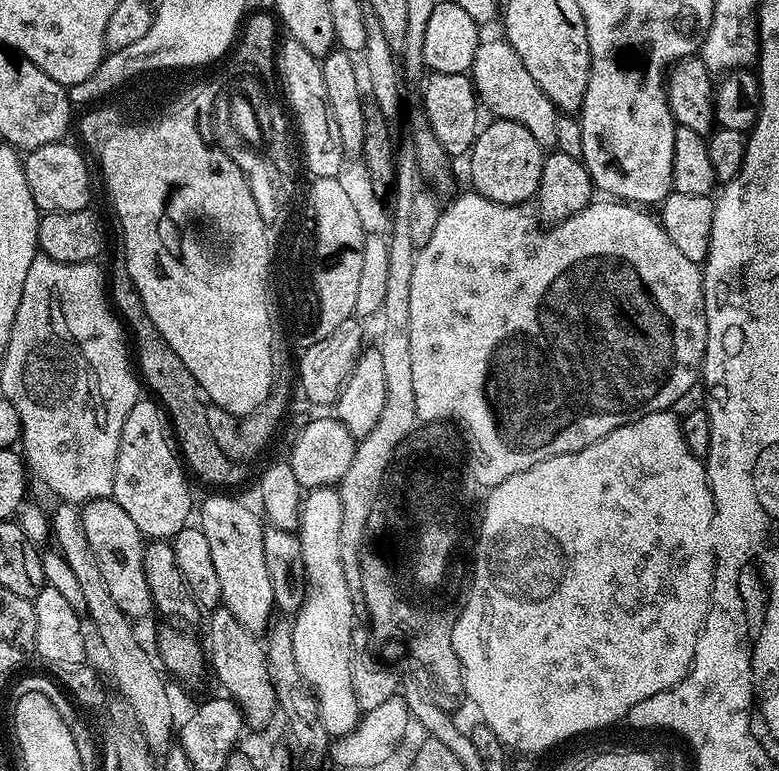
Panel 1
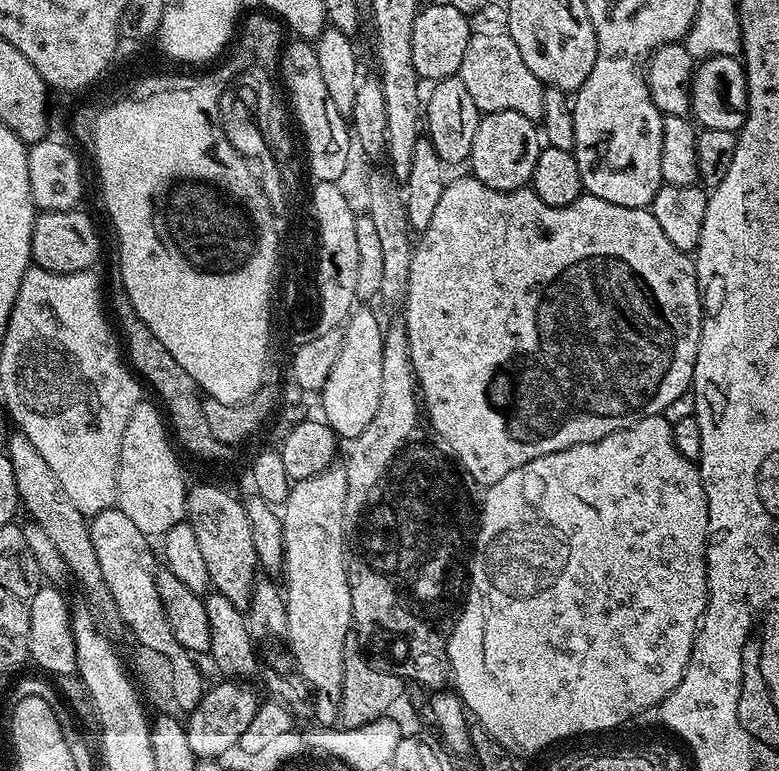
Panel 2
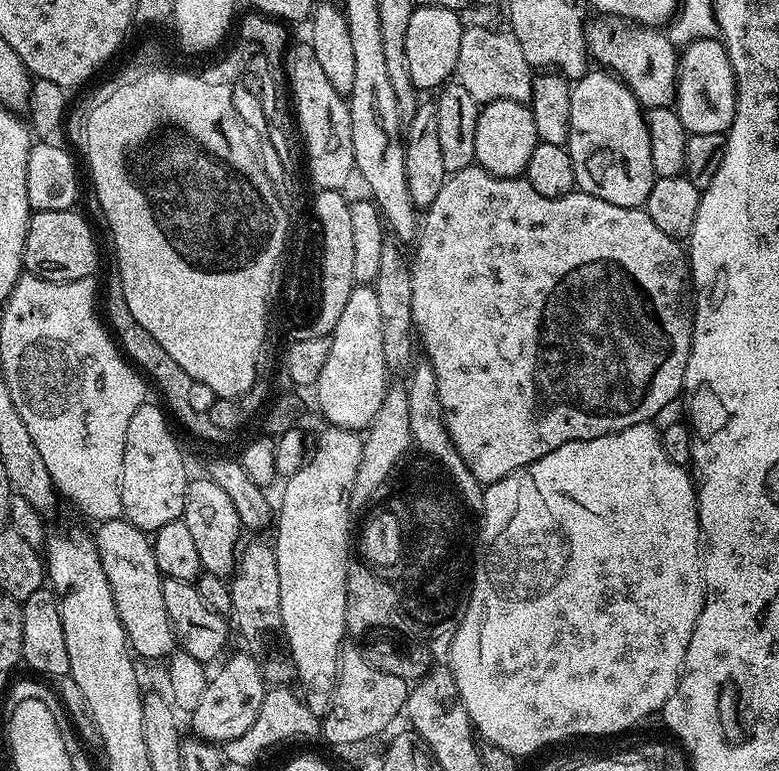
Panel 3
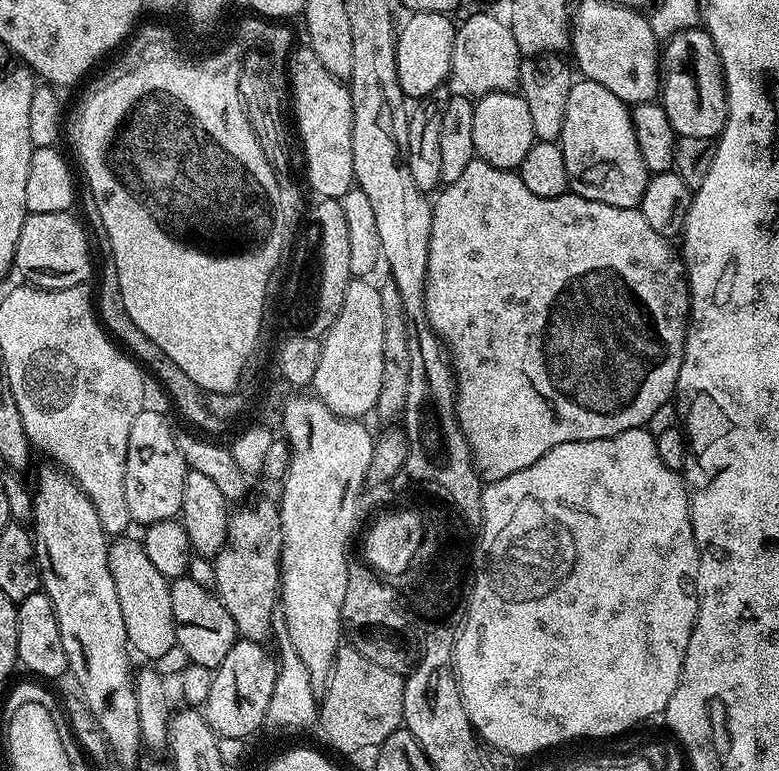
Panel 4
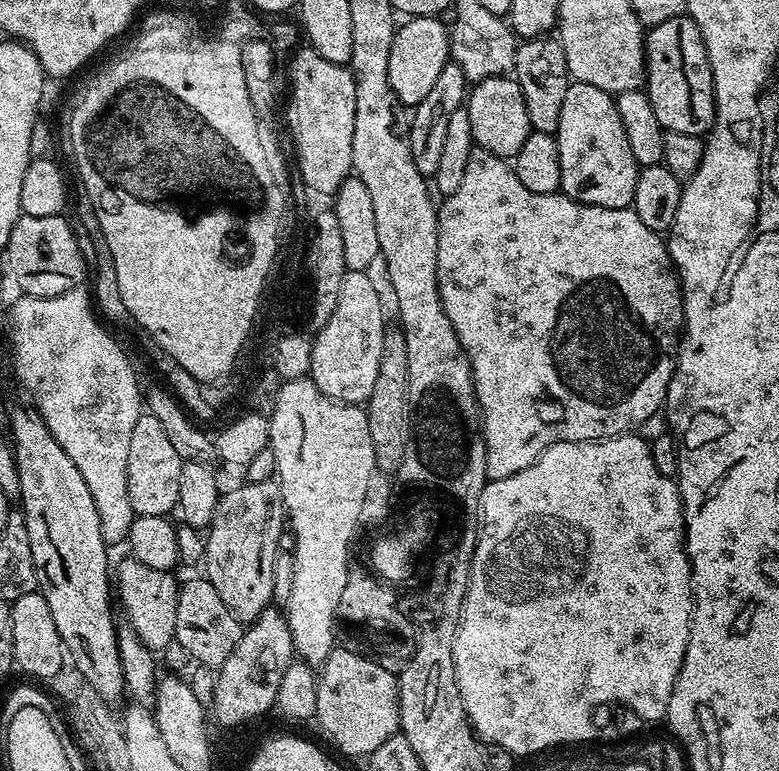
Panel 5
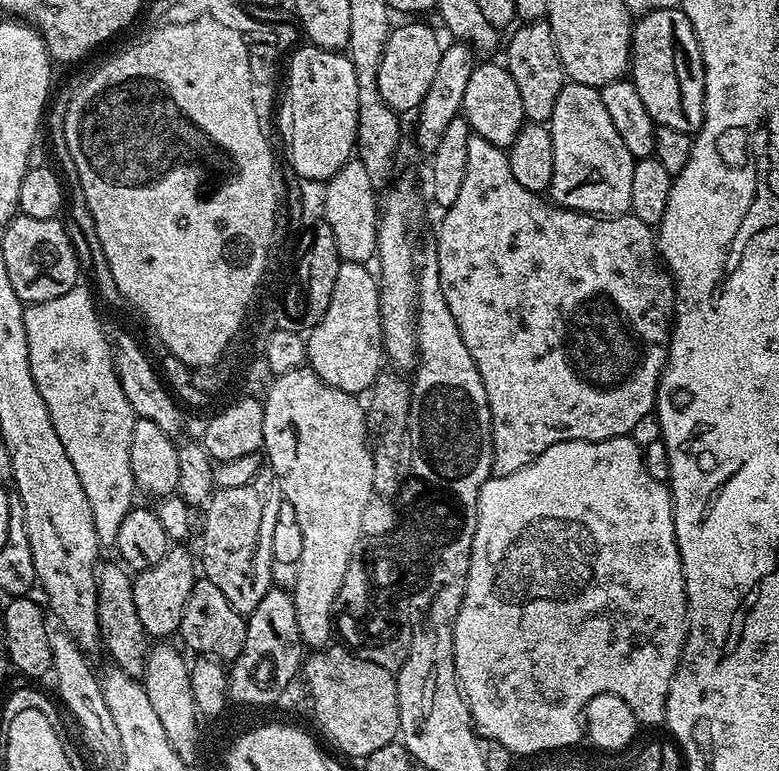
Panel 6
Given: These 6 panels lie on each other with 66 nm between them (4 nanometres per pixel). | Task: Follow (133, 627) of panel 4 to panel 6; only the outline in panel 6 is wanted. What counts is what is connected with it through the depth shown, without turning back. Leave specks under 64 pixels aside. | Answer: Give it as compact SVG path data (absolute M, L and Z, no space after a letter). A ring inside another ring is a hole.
M169 547L167 554L145 572L136 572L132 581L134 590L134 606L138 610L138 622L142 622L142 630L149 638L172 638L180 630L182 614L186 610L186 602L190 598L192 585L198 579L198 572L192 569L192 556L187 547Z

